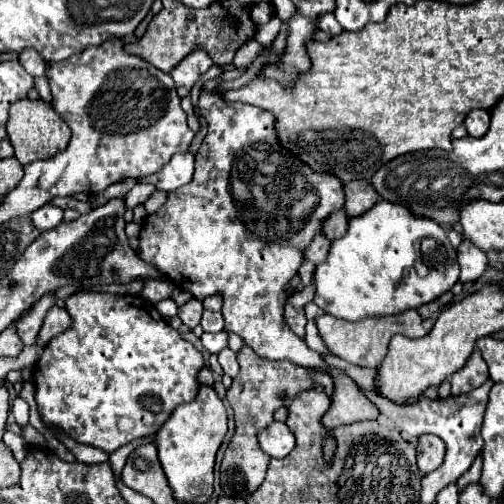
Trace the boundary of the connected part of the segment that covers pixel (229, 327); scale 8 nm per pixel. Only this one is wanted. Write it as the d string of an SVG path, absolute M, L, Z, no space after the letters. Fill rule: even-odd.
M201 89L199 109L209 127L207 137L203 139L201 149L195 155L195 175L189 185L169 191L165 205L157 213L147 215L139 233L137 255L145 263L153 265L159 273L175 281L177 289L189 291L199 301L203 301L207 295L221 293L225 331L239 335L243 343L249 345L261 359L287 359L301 367L313 365L327 369L335 381L333 403L321 419L327 429L355 421L377 419L377 407L361 395L355 381L351 381L343 371L325 365L321 355L309 349L305 341L285 325L283 317L285 301L295 293L287 285L303 265L305 249L309 247L313 237L321 233L323 221L333 211L339 211L345 203L341 179L331 173L317 173L309 169L309 165L305 165L301 159L297 161L289 151L281 151L283 145L277 137L275 115L269 111L261 111L259 107L249 103L229 103L223 99L221 91L211 89Z

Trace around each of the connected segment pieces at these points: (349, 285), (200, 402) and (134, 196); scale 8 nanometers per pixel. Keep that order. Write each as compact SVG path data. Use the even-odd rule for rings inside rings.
M379 201L363 215L349 219L345 237L331 243L331 251L325 263L315 269L315 303L331 315L347 321L359 321L365 317L395 315L407 309L417 309L459 281L457 253L449 245L447 229L437 225L429 217L413 215L405 205ZM433 237L449 247L449 259L445 271L427 273L419 277L413 269L413 239Z
M199 385L197 397L191 403L179 405L169 421L157 431L155 445L159 451L159 461L167 475L177 501L185 503L205 503L213 493L213 465L215 453L227 433L227 411L223 401L211 385Z
M137 183L127 195L125 195L125 203L127 203L127 209L133 209L135 205L139 205L139 203L143 203L151 193L155 191L155 187L153 185L149 185L149 187L143 187L143 183Z

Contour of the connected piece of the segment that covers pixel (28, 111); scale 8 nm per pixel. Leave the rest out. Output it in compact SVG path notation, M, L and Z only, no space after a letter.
M21 99L9 109L7 135L9 135L9 141L15 149L17 161L21 165L27 165L37 159L49 159L55 153L59 153L61 149L65 149L71 139L71 129L65 125L65 121L61 121L61 117L57 117L51 103L45 103L41 99L39 101Z

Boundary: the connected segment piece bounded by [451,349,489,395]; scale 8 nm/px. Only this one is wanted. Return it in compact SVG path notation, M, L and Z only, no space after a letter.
M475 349L469 361L461 367L461 371L453 373L451 377L451 395L465 395L489 379L487 363L483 361L479 349Z

